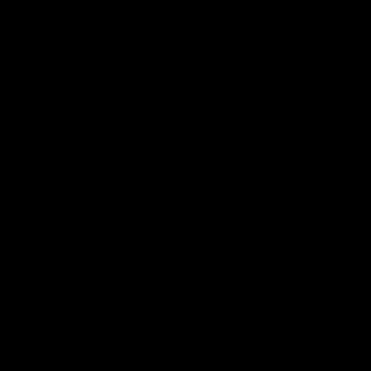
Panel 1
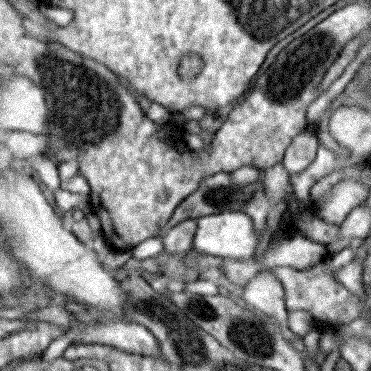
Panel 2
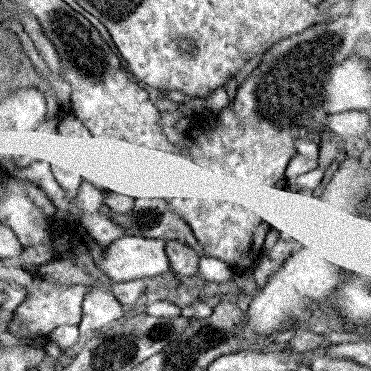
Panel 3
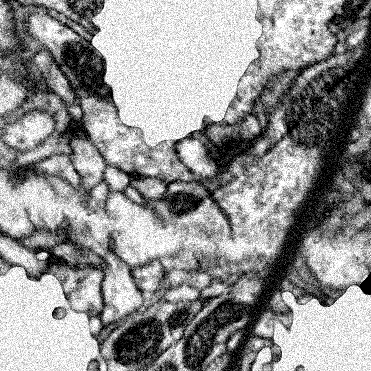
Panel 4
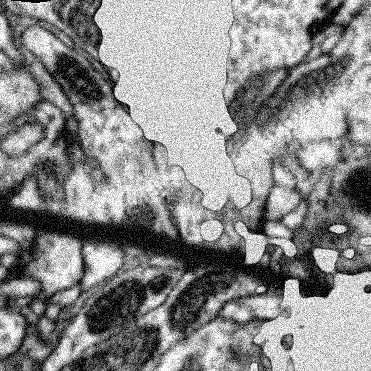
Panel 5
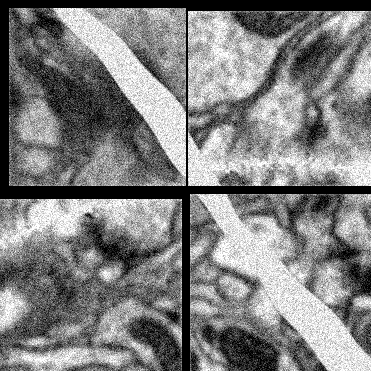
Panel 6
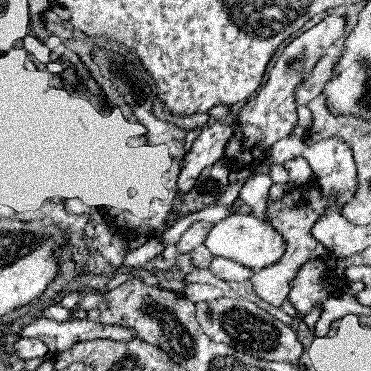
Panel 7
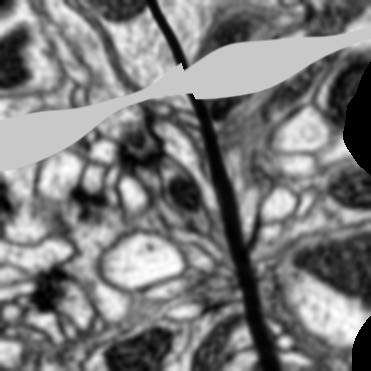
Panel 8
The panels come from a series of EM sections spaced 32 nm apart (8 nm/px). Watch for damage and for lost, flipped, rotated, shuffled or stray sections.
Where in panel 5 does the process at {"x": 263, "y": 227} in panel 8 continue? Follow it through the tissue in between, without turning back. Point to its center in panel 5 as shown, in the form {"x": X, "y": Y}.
{"x": 273, "y": 231}

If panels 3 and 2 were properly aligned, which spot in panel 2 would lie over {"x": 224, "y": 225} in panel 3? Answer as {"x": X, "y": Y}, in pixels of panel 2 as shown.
{"x": 142, "y": 211}

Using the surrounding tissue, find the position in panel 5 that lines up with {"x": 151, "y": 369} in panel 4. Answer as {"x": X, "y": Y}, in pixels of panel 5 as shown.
{"x": 127, "y": 335}

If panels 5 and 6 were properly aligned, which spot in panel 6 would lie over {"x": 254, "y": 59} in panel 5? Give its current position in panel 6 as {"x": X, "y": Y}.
{"x": 132, "y": 40}

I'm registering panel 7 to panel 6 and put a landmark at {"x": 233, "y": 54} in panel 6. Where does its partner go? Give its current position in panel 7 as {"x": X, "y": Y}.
{"x": 226, "y": 55}

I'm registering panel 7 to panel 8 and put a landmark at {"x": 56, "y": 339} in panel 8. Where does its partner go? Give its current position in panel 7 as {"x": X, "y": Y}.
{"x": 324, "y": 326}

